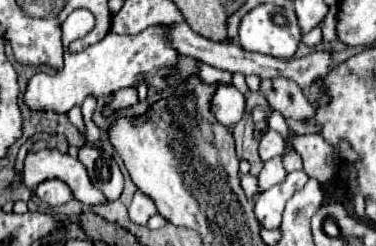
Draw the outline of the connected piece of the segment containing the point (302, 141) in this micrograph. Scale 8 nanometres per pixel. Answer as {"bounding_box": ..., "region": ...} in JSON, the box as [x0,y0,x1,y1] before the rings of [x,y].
{"bounding_box":[293,135,339,183],"region":[[[295,135],[293,145],[303,159],[303,171],[311,179],[327,183],[337,175],[339,159],[333,153],[333,147],[321,135]]]}

